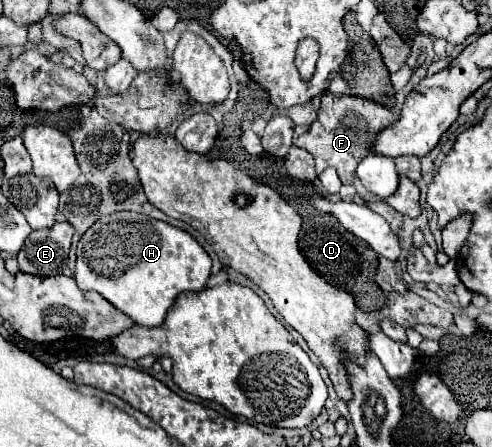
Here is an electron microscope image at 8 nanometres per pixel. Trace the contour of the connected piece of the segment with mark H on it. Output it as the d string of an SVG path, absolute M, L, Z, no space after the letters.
M142 214L98 218L80 238L76 256L78 288L102 294L140 326L160 326L178 294L206 288L212 268L210 256L188 232Z

